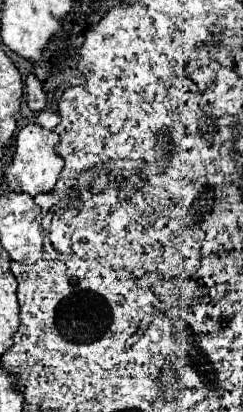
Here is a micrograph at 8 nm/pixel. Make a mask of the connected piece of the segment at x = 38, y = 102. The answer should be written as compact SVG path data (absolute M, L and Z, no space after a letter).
M33 74L25 80L25 98L27 98L27 104L29 104L31 112L45 110L45 94L43 94L41 82Z

